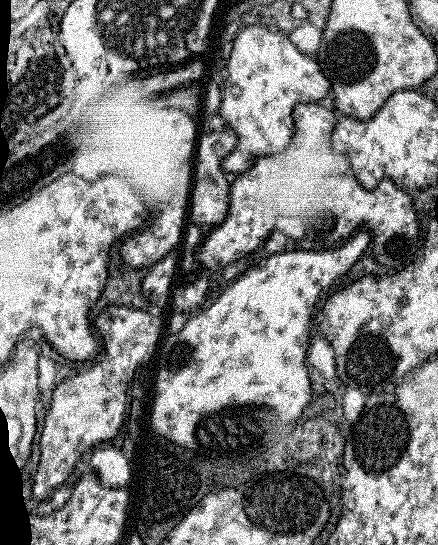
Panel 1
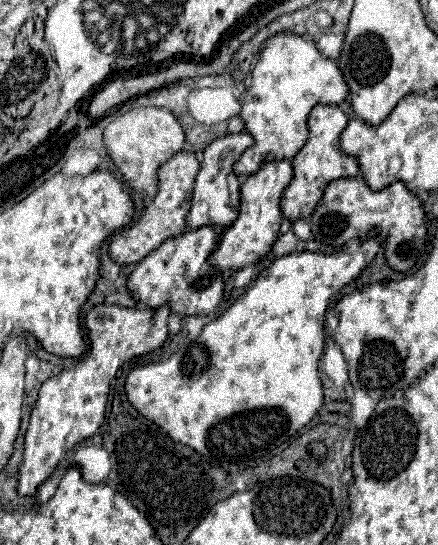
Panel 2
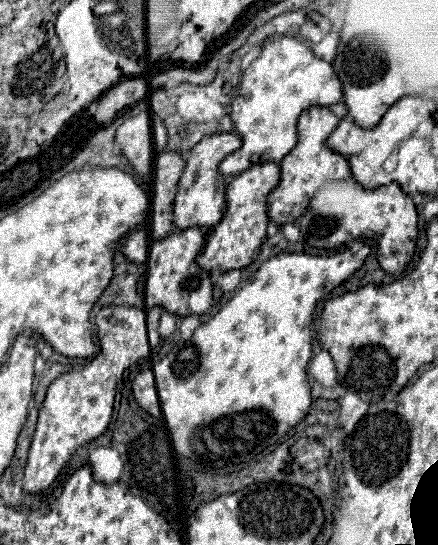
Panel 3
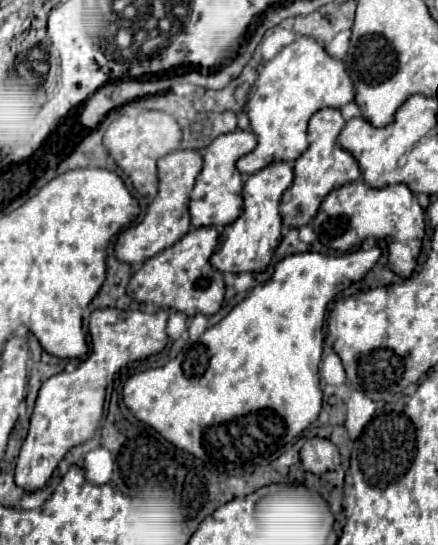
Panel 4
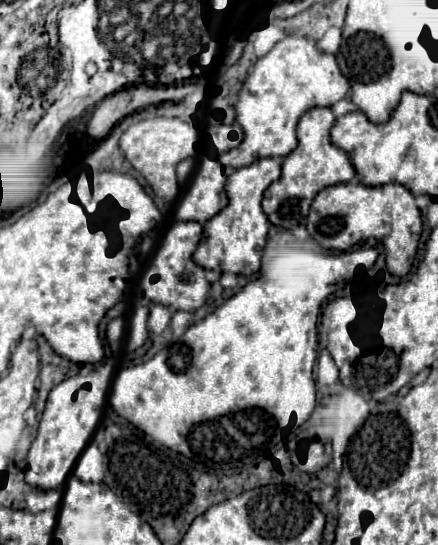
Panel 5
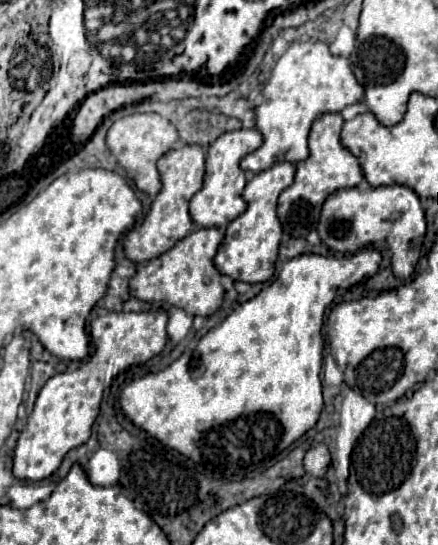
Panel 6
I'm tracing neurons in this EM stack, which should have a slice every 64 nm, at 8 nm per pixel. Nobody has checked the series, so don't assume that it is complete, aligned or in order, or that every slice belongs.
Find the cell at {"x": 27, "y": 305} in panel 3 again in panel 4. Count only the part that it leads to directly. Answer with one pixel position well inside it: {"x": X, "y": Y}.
{"x": 39, "y": 268}

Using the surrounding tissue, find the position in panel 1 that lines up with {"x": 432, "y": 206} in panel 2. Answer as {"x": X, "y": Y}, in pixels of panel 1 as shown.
{"x": 423, "y": 204}

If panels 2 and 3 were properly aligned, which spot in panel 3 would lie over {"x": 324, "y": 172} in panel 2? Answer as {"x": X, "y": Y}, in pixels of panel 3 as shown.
{"x": 313, "y": 173}

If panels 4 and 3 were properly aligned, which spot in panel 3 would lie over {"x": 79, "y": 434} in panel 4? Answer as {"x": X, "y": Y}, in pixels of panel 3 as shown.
{"x": 88, "y": 433}

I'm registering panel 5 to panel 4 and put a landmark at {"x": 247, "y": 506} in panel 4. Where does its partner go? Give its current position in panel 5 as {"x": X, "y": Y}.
{"x": 237, "y": 503}

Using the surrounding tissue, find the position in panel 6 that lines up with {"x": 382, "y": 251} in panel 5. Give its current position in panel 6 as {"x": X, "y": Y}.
{"x": 386, "y": 252}

